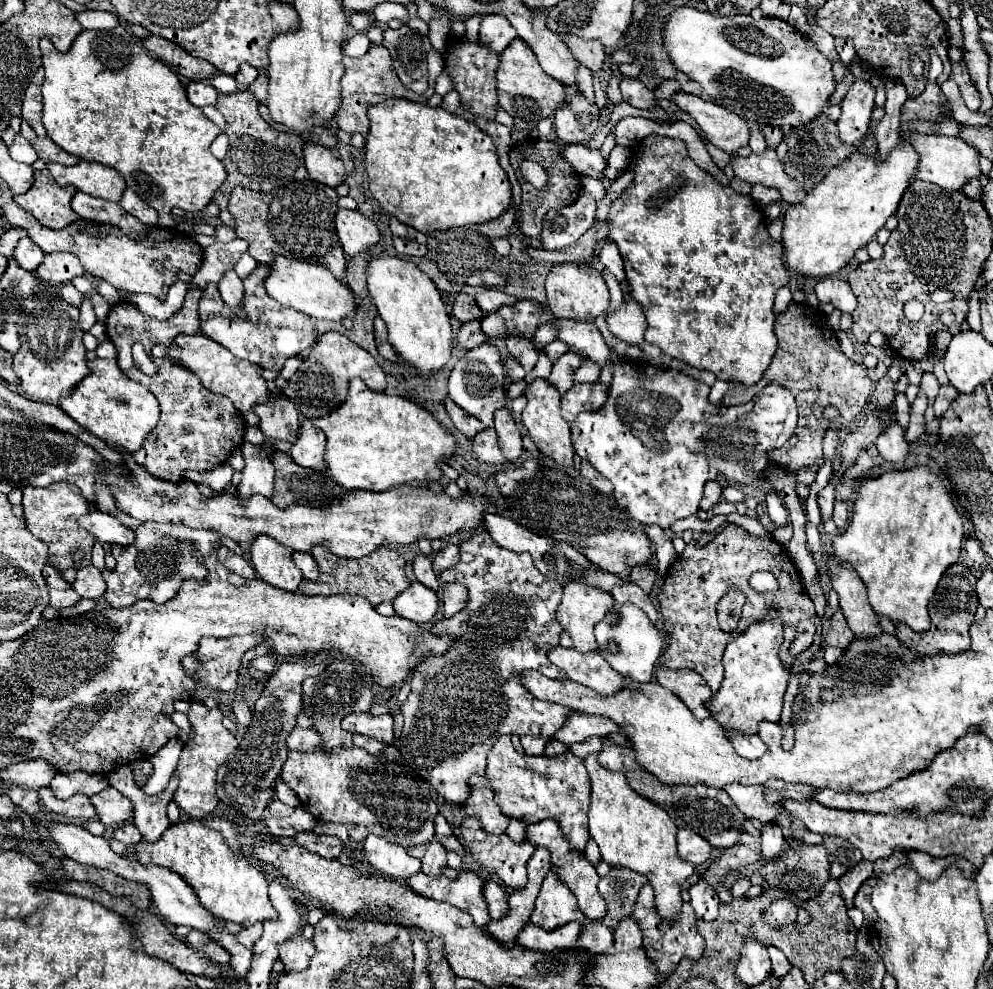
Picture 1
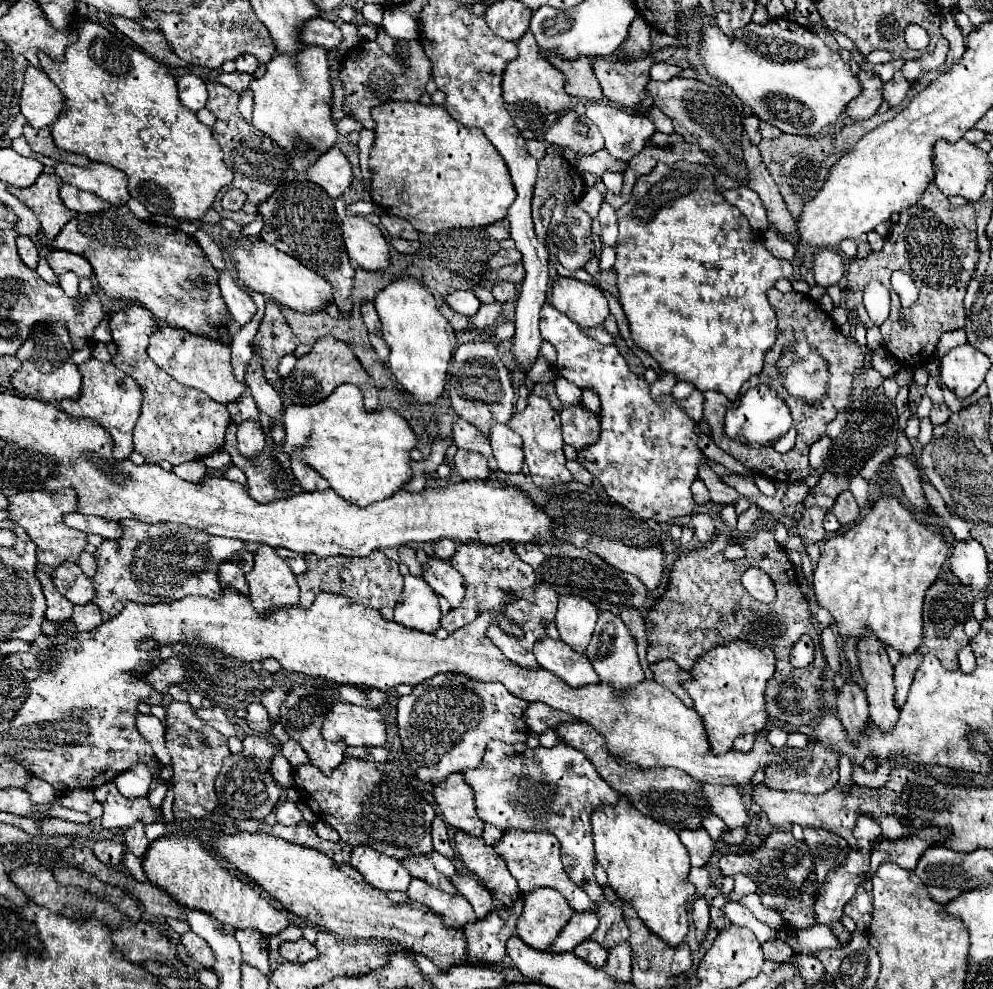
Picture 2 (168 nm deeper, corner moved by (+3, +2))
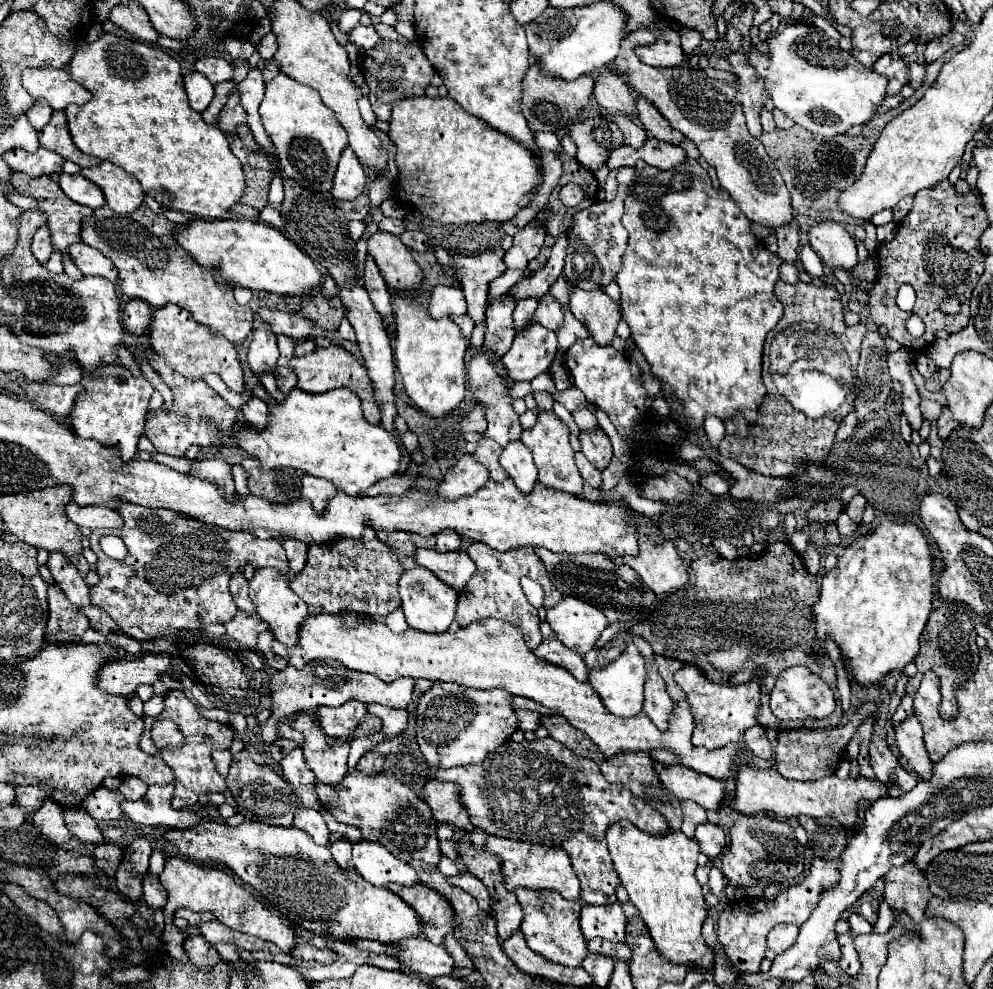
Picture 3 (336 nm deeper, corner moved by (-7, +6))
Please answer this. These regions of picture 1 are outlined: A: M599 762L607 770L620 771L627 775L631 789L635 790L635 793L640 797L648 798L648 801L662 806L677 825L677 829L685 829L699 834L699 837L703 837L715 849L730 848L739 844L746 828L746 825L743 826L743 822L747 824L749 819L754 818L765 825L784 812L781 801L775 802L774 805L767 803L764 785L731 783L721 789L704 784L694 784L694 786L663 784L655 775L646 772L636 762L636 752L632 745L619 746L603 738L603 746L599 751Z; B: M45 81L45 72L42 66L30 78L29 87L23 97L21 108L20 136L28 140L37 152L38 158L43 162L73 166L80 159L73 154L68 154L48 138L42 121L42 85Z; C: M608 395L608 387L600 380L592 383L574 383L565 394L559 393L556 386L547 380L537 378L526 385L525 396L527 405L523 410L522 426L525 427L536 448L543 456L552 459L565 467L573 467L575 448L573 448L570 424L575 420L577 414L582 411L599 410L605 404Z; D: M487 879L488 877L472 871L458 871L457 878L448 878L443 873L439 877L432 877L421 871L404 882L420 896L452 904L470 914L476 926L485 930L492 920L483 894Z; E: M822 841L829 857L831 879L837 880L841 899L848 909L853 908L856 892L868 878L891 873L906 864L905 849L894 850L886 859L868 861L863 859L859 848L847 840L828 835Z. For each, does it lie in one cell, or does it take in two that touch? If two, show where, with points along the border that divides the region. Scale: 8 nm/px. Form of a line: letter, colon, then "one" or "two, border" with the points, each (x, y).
A: two, border (724, 788), (730, 799), (748, 819)
B: two, border (22, 119), (38, 135), (45, 135)
C: two, border (562, 395), (559, 401), (559, 409), (562, 417), (569, 424)
D: one
E: two, border (864, 859), (861, 859), (849, 868), (837, 880)

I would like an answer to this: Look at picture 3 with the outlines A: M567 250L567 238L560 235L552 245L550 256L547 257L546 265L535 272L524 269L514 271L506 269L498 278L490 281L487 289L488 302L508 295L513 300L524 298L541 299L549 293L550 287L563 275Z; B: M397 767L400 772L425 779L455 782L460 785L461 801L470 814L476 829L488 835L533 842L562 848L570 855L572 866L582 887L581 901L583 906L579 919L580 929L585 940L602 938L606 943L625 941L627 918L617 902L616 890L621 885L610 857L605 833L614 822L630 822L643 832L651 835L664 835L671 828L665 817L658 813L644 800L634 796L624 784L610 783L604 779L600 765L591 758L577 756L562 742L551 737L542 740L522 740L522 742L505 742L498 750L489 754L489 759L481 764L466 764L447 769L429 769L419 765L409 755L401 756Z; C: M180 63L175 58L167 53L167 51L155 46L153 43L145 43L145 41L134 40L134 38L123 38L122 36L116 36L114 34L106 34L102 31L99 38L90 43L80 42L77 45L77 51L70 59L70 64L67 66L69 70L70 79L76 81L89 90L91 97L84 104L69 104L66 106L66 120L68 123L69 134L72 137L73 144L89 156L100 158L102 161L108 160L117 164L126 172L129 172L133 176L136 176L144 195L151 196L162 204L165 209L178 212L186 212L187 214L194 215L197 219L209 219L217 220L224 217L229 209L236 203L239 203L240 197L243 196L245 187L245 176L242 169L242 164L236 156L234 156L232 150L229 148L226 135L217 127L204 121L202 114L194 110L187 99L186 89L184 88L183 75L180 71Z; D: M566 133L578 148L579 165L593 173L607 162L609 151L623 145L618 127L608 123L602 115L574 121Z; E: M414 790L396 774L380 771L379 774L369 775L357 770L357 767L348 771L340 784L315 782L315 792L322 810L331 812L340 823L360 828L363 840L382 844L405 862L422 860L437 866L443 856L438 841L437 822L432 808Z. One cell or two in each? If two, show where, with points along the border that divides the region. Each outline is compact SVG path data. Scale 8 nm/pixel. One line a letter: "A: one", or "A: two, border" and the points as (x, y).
A: two, border (531, 273), (523, 276), (507, 294)
B: two, border (616, 901), (598, 905), (583, 903)
C: one
D: one
E: one

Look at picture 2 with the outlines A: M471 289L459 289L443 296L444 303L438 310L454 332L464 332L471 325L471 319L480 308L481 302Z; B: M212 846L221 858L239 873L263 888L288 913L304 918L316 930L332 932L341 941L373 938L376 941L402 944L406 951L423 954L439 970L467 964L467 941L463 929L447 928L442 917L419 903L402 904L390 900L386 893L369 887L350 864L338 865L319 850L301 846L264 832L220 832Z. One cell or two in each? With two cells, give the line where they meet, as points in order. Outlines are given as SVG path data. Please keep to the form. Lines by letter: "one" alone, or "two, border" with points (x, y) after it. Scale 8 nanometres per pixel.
A: two, border (444, 303), (457, 312), (470, 319)
B: one

